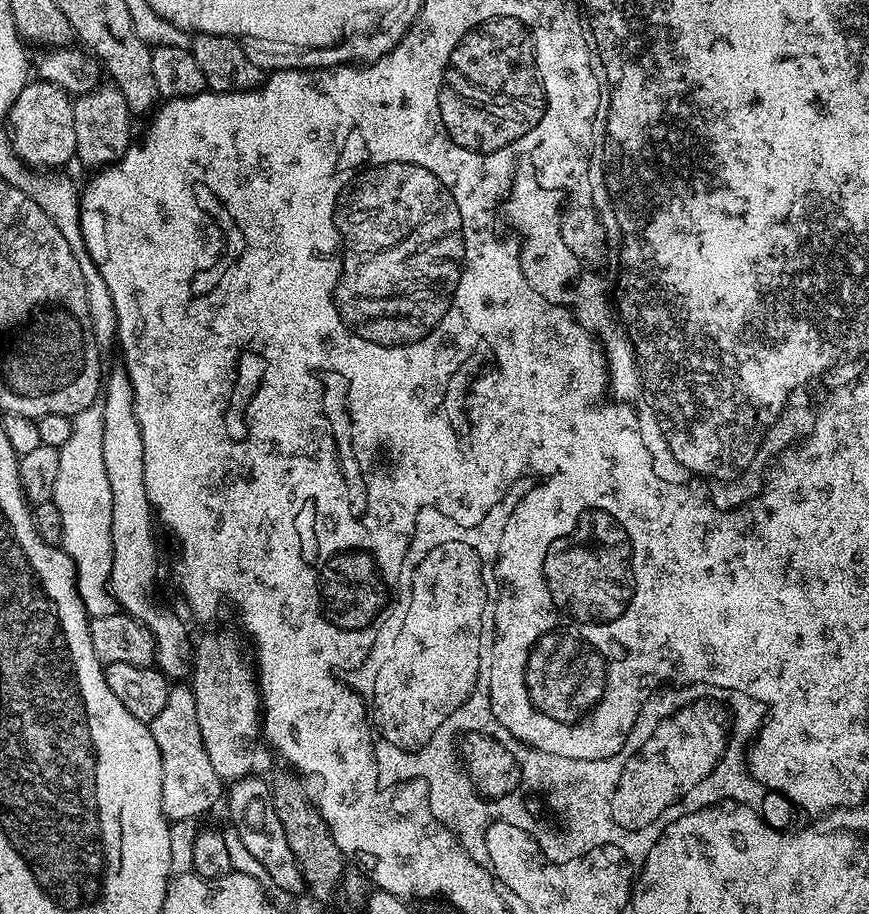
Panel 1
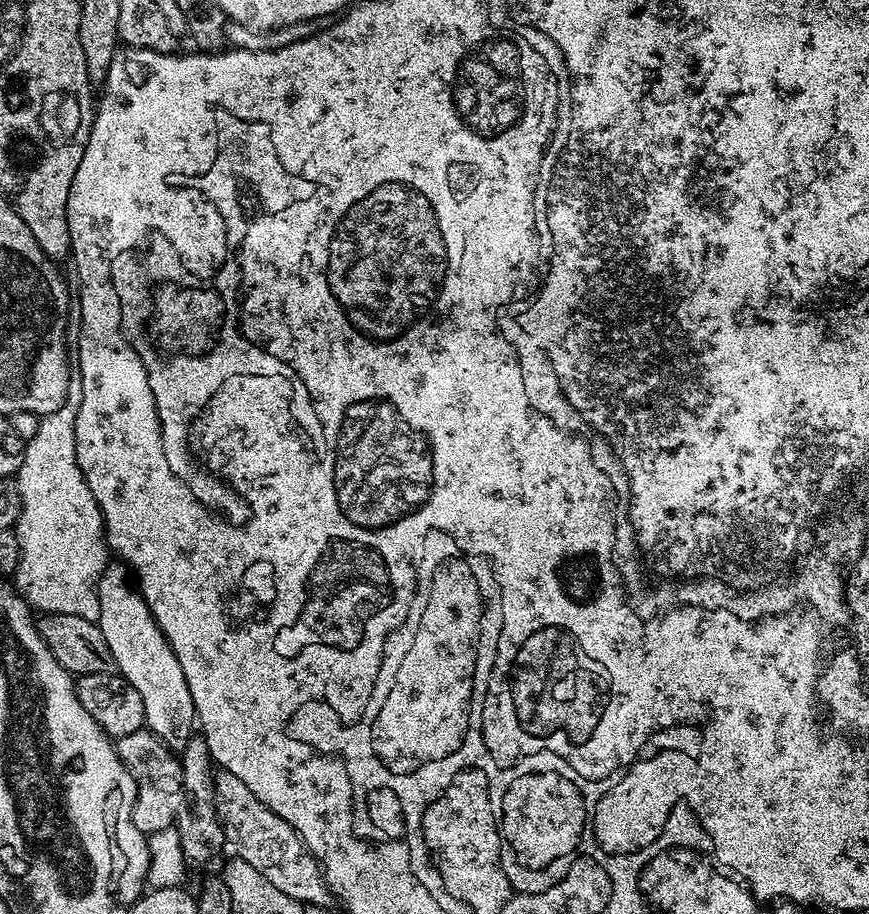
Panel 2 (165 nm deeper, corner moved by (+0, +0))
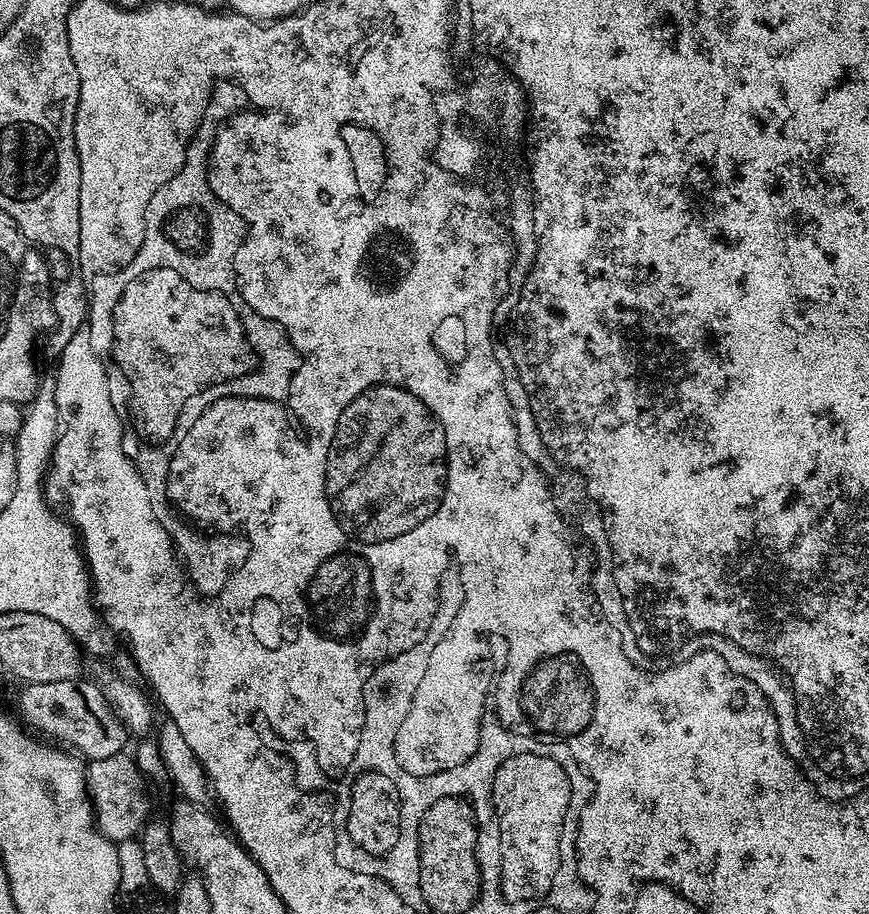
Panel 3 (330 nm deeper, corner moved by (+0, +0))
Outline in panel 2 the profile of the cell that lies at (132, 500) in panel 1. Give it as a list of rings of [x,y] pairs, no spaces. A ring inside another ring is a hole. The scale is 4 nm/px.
[[[110,562],[104,567],[104,573],[96,587],[98,590],[98,606],[100,607],[99,626],[102,638],[106,638],[106,646],[110,646],[112,663],[115,671],[123,676],[138,695],[144,707],[144,723],[148,731],[164,741],[173,750],[183,750],[194,735],[197,727],[196,711],[190,698],[190,686],[186,686],[186,674],[182,674],[182,666],[178,666],[178,658],[170,646],[170,642],[162,634],[154,614],[150,614],[150,606],[146,606],[143,594],[130,579],[130,572],[123,563]]]

